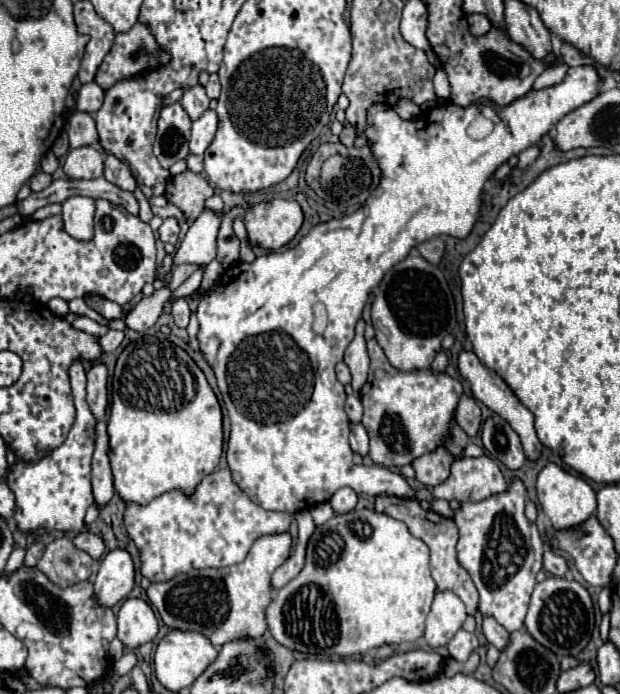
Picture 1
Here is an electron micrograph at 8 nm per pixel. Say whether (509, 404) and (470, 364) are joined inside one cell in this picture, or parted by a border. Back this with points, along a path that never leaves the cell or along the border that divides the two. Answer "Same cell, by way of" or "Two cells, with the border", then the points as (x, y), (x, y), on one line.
Same cell, by way of (485, 384)

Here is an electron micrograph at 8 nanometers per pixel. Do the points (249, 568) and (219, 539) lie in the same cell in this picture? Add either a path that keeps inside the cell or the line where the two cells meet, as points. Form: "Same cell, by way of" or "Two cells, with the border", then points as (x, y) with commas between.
Two cells, with the border (153, 583), (171, 581), (175, 576), (188, 573), (191, 570), (224, 568), (237, 565), (246, 559), (256, 539), (264, 535), (289, 531)

